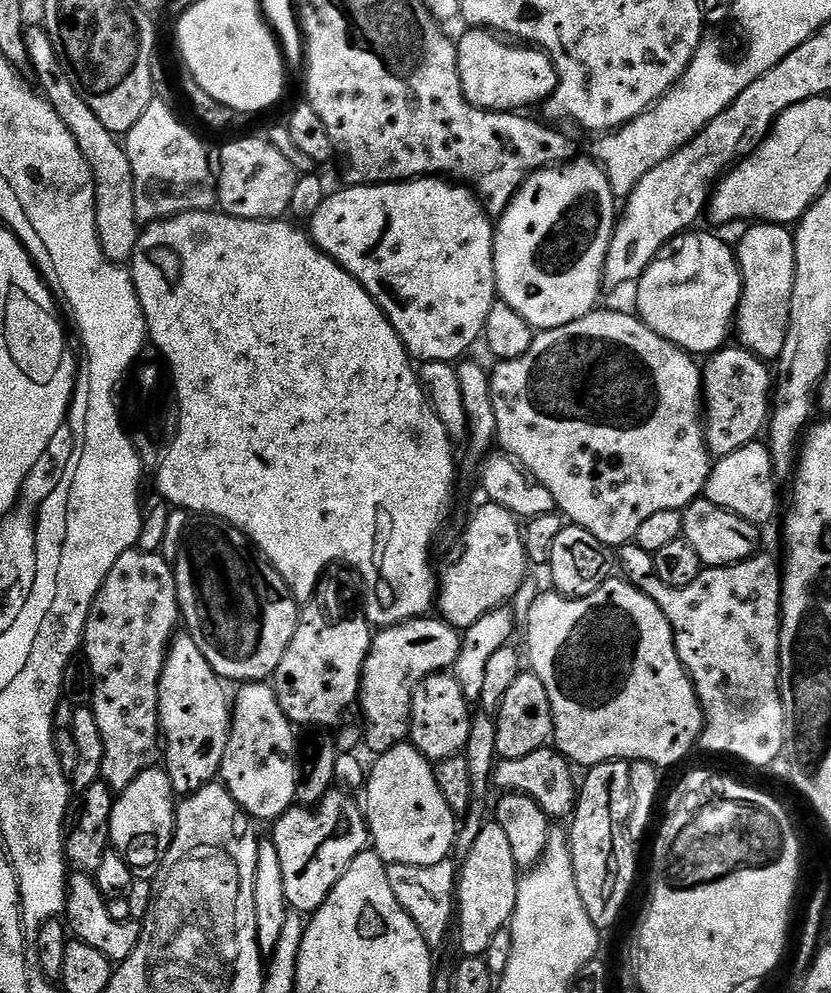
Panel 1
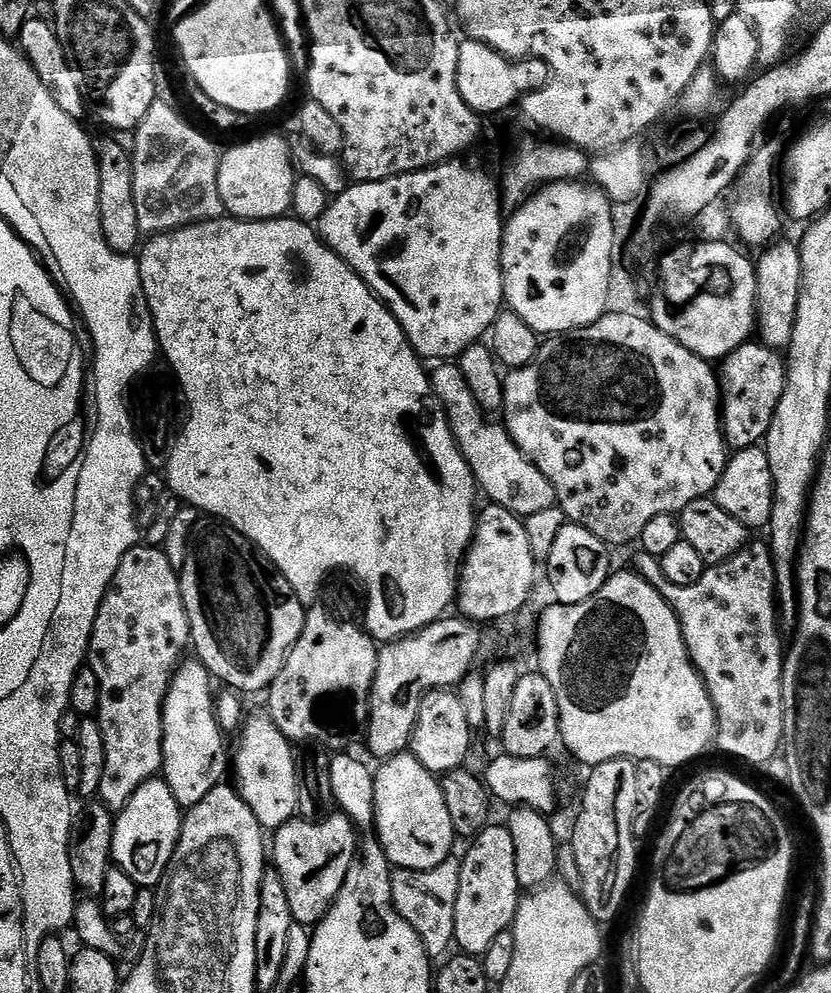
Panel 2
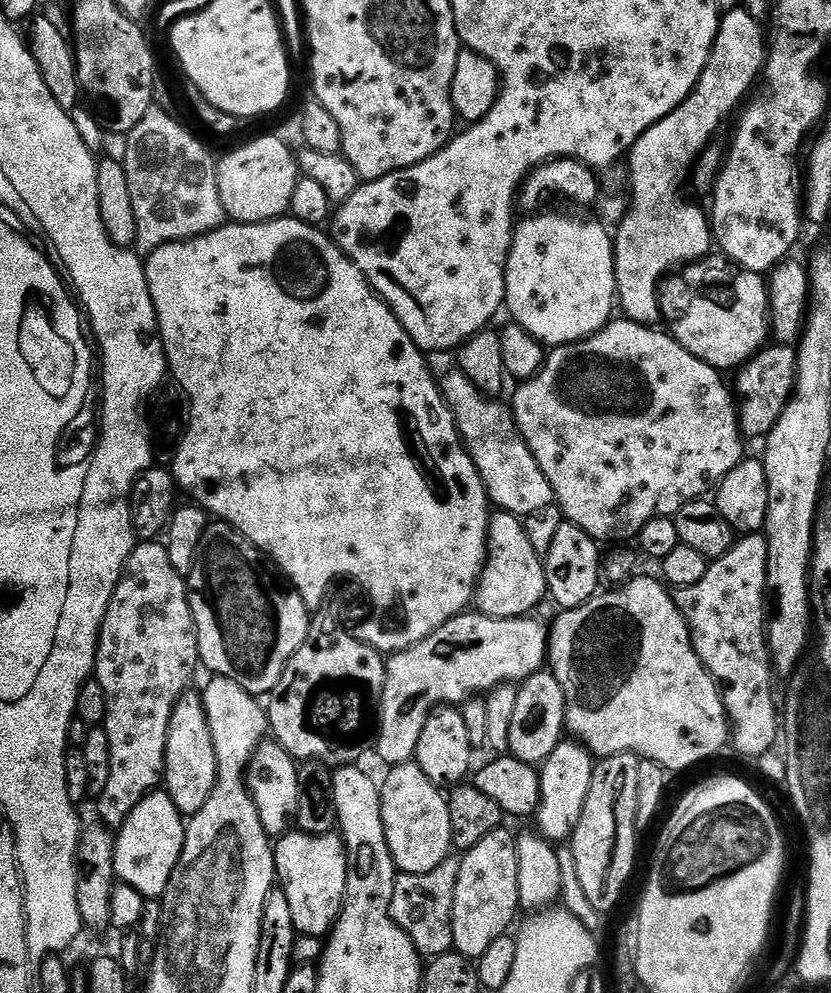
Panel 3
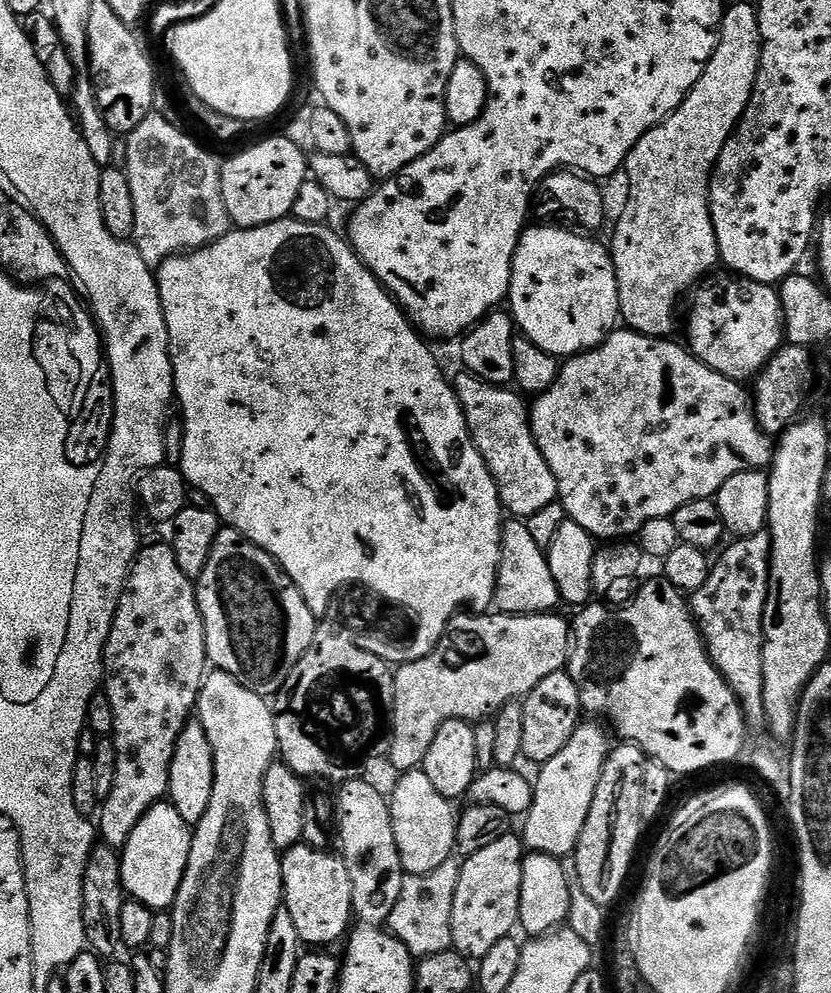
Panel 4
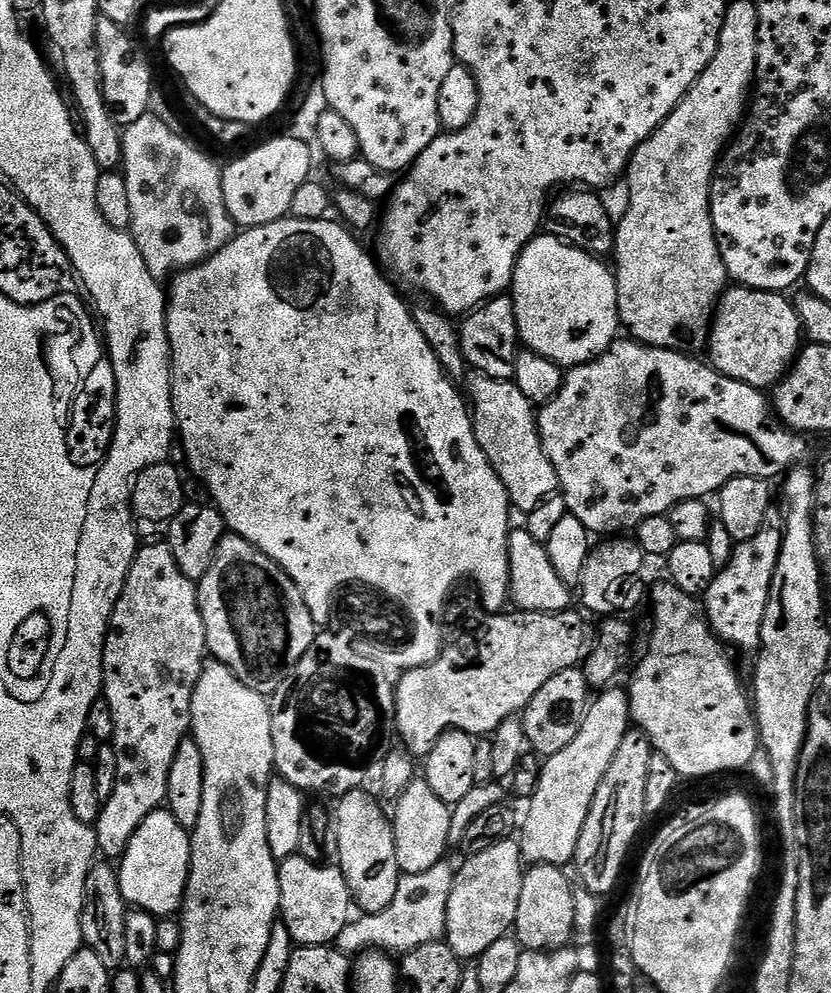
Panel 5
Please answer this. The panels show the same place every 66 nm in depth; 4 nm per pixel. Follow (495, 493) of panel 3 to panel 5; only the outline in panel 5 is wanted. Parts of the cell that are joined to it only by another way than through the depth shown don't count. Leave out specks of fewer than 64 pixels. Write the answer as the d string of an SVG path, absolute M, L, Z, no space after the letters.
M472 370L467 373L467 384L466 396L470 401L472 425L474 426L474 434L478 438L478 446L482 446L490 466L494 466L502 486L506 486L511 507L515 511L517 508L521 514L533 512L543 500L548 500L551 496L557 495L560 487L558 474L540 441L537 409L528 401L526 394L522 394L522 390L518 390L516 381L513 379L499 380L498 378L490 378L484 372Z

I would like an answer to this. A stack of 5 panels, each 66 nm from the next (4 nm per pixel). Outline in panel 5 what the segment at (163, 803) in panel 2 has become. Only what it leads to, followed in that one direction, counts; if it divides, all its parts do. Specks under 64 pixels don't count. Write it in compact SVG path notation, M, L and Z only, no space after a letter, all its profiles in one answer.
M167 810L150 814L150 818L134 830L134 838L130 838L130 846L126 846L126 854L118 862L124 903L157 918L175 917L184 903L191 861L192 837L189 829L183 828L174 814Z

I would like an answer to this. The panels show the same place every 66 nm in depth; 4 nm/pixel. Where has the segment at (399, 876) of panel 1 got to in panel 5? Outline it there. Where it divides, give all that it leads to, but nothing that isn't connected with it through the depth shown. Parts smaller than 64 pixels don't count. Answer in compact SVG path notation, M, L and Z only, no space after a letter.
M440 861L421 874L402 874L391 906L373 916L362 914L357 921L350 920L338 934L334 942L335 947L347 956L354 956L373 948L390 954L403 954L443 939L447 935L446 910L455 876L455 867L449 862Z

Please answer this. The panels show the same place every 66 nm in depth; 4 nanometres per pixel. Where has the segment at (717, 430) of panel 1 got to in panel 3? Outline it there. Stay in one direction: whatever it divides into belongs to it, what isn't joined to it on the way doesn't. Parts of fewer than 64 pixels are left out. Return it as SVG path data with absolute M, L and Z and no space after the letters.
M778 343L765 346L739 369L737 376L740 377L736 384L734 380L734 392L738 397L740 431L749 441L759 441L766 438L770 430L774 430L774 422L778 422L782 410L792 397L792 389L796 387L796 348L791 344Z

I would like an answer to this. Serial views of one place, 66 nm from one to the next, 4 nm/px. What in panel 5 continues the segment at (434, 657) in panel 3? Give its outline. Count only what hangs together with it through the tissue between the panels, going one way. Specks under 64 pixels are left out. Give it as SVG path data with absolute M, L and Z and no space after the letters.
M575 610L567 612L521 612L517 611L516 616L508 616L509 614L488 614L473 626L469 632L464 632L461 636L456 636L447 641L441 647L440 657L434 662L430 662L421 668L409 668L403 673L401 680L395 681L396 690L396 730L398 740L406 749L409 756L413 758L423 758L430 754L430 750L434 750L434 742L438 742L438 738L442 738L442 734L447 732L465 732L474 738L488 738L493 732L498 730L498 726L502 726L502 722L506 722L506 718L523 713L524 707L530 702L530 698L534 698L534 694L538 694L538 690L542 690L542 686L546 686L546 682L550 682L550 678L554 678L554 674L562 674L562 670L570 670L577 667L585 659L586 653L590 648L590 640L588 644L588 624L579 616Z

